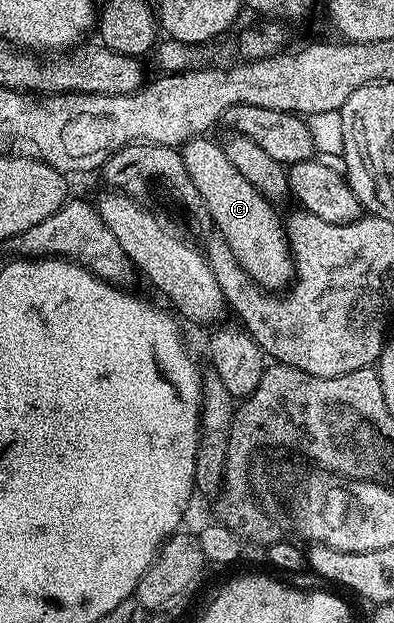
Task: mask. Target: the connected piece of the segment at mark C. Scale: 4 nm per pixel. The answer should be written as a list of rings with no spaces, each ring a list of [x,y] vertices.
[[[206,135],[194,137],[181,146],[188,179],[196,183],[196,191],[200,191],[204,199],[213,228],[222,232],[219,233],[221,240],[232,247],[244,271],[248,271],[253,281],[267,291],[285,290],[296,274],[283,218],[278,218],[274,210],[277,208],[252,183],[248,183],[248,179],[244,179],[236,167],[232,167],[232,159],[228,159],[225,148],[210,139]]]

